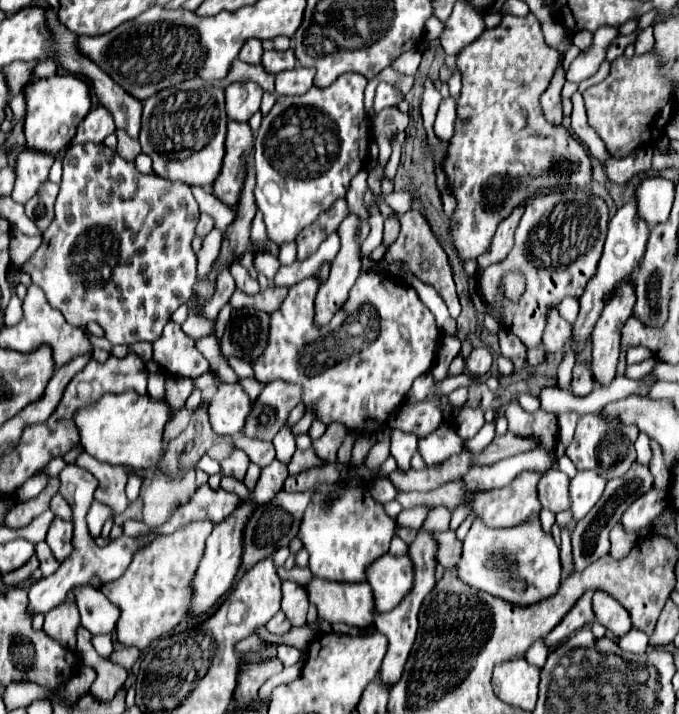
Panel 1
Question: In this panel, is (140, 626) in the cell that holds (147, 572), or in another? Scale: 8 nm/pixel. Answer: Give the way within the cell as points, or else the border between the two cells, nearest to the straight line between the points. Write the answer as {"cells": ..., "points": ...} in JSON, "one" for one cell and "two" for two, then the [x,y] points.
{"cells":"one","points":[[135,614]]}

